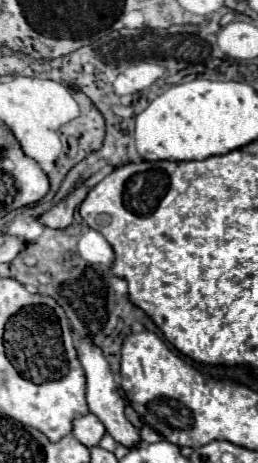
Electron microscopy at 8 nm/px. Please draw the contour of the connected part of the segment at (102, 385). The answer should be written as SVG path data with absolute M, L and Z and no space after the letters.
M78 337L76 339L76 353L78 353L78 361L86 373L86 401L88 401L88 409L104 423L106 431L122 445L130 447L134 443L138 443L138 431L134 429L134 425L126 419L124 415L124 407L126 407L126 393L122 391L122 387L114 381L114 373L102 353L100 347L96 347L92 343L90 337Z

